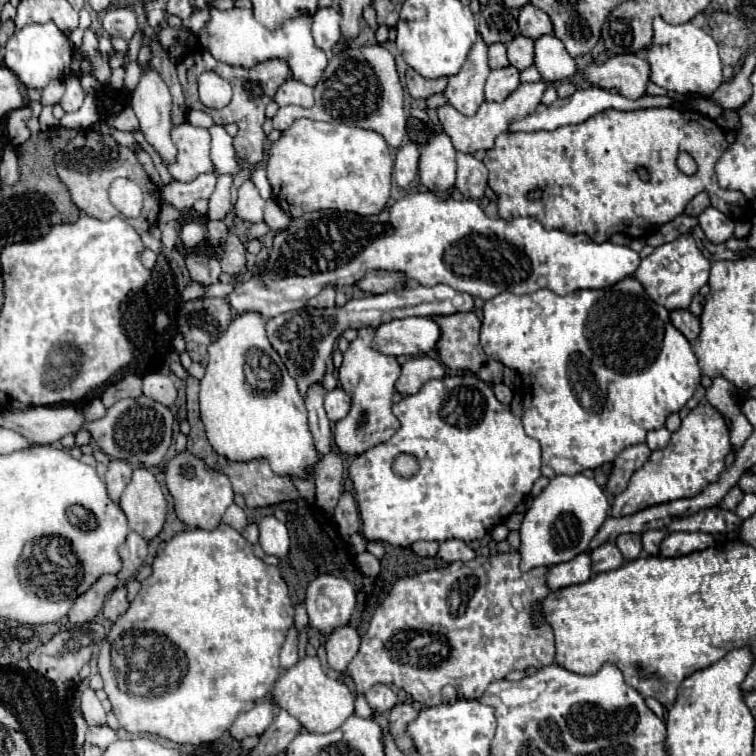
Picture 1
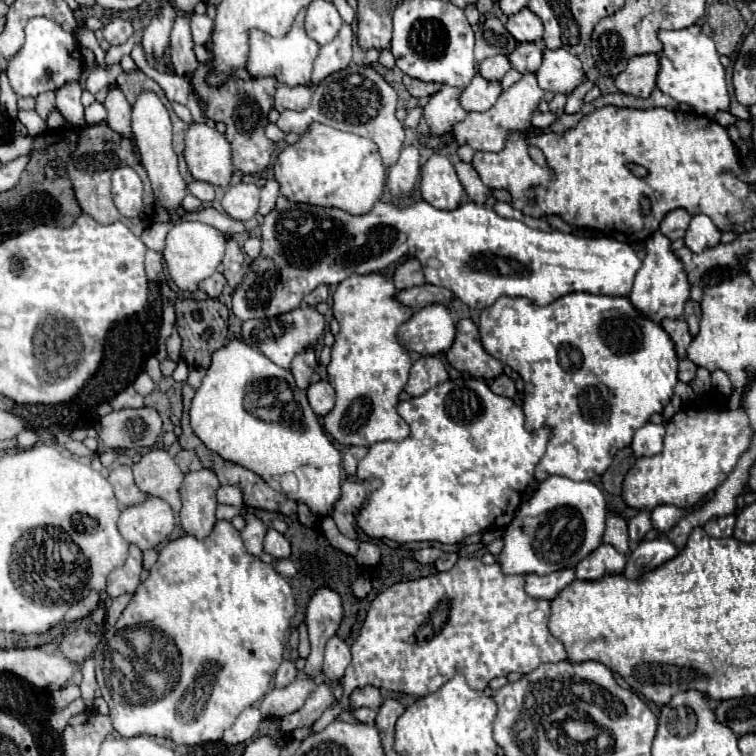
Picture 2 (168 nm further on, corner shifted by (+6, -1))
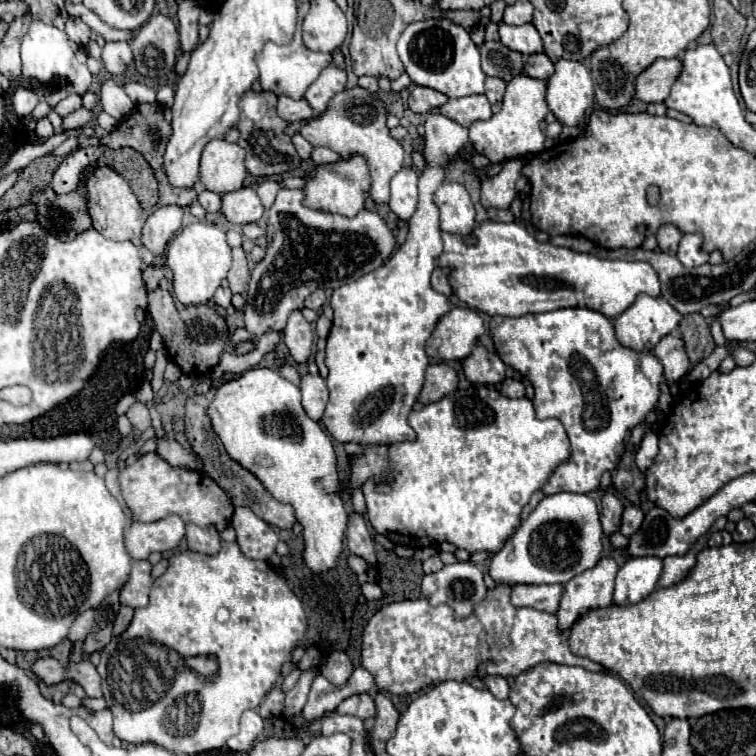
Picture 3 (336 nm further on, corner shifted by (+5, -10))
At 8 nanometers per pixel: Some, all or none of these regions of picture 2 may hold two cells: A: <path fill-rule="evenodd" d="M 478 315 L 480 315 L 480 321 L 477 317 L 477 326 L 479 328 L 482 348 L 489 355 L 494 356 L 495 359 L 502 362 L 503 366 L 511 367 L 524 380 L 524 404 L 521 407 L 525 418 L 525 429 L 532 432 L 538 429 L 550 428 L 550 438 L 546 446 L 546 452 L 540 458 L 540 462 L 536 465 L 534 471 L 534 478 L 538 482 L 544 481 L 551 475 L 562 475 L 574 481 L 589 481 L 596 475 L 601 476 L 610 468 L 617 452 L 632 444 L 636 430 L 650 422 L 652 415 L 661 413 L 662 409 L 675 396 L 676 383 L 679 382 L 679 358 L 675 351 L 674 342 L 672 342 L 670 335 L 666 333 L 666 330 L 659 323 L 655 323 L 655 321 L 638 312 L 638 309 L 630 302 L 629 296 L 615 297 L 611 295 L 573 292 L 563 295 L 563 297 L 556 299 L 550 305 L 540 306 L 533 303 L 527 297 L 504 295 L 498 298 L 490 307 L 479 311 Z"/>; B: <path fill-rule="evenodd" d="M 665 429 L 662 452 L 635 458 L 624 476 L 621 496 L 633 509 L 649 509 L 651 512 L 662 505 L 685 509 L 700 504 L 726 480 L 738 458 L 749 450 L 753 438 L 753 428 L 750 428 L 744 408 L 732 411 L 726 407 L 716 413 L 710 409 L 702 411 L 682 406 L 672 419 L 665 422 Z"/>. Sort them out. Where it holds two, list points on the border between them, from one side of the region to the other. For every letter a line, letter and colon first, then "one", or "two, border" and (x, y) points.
A: one
B: one

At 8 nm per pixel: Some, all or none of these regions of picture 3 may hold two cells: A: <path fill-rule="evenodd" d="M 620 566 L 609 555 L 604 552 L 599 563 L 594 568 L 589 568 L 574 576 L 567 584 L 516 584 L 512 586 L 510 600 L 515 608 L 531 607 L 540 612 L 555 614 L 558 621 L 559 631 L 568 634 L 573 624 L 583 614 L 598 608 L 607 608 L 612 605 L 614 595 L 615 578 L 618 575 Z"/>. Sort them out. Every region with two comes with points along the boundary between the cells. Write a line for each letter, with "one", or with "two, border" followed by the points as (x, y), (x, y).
A: two, border (564, 585), (559, 600), (555, 614)

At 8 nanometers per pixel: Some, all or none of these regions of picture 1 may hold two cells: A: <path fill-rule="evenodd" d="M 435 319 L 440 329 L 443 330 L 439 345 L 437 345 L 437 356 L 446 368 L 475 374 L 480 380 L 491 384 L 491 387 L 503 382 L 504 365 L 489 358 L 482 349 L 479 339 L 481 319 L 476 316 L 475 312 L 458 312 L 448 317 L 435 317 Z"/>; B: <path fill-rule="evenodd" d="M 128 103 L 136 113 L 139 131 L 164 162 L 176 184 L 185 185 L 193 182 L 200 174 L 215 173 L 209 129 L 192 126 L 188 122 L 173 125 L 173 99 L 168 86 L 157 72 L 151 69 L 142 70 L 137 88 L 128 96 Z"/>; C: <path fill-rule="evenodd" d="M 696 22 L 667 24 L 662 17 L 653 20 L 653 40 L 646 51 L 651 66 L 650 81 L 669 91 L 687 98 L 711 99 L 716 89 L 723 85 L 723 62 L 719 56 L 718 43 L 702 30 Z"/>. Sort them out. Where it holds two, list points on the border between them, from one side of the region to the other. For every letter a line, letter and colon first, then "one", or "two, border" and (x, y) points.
A: one
B: two, border (173, 125), (170, 129), (170, 136), (176, 149), (176, 157), (174, 163), (166, 166)
C: one

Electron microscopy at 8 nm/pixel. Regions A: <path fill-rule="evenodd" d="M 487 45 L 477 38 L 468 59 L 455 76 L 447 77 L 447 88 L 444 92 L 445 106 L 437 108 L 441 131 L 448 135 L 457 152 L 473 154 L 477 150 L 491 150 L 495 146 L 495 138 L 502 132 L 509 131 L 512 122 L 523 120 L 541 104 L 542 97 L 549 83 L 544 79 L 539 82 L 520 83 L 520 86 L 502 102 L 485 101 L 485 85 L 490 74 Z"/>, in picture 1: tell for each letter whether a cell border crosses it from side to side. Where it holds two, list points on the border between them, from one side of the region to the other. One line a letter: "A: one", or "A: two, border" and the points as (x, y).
A: two, border (485, 101), (471, 115), (465, 115), (447, 103)

